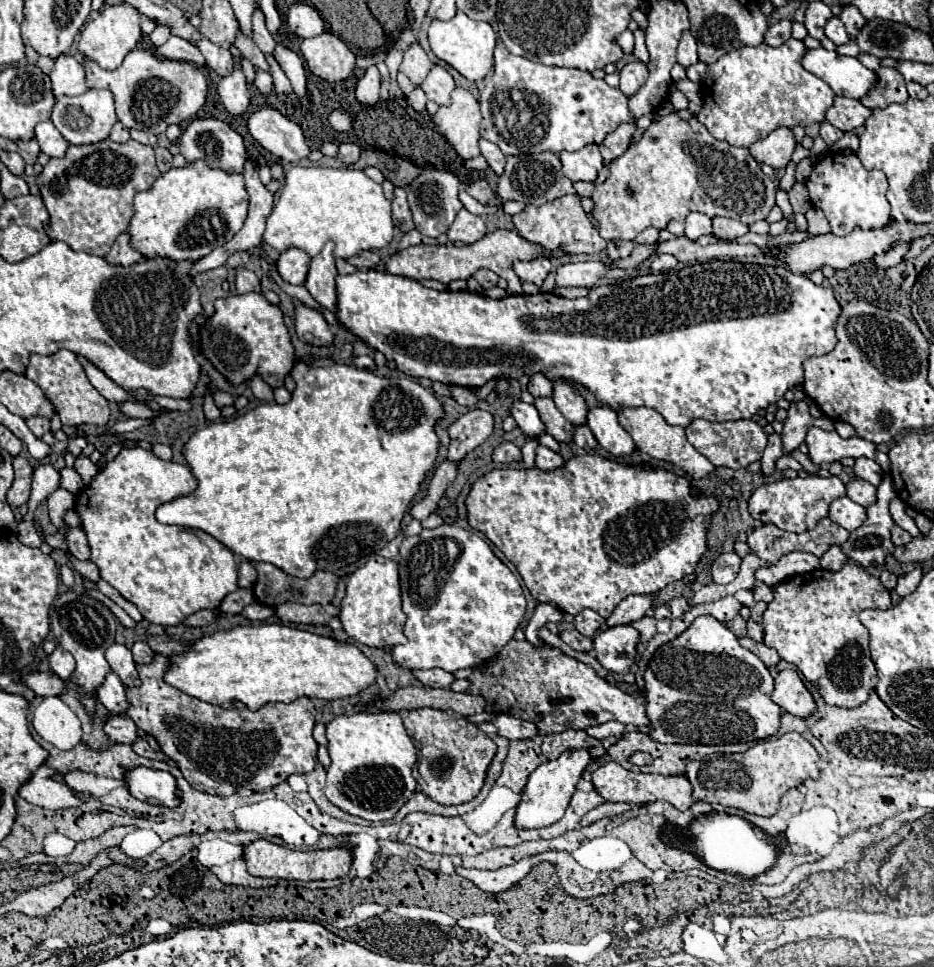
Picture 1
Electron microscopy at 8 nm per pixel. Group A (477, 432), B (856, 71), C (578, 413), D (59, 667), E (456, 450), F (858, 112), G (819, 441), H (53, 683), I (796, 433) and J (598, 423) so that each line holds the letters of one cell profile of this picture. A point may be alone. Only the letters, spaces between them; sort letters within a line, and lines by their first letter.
A E
B
C
D
F
G
H
I
J

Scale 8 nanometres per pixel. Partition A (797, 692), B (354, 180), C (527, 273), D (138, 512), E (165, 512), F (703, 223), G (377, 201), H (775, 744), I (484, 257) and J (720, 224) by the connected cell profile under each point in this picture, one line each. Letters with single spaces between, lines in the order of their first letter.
A
B G
C
D
E
F
H
I
J

